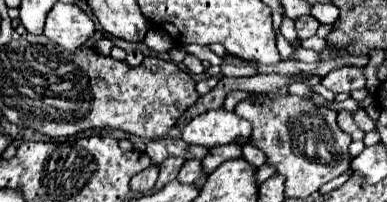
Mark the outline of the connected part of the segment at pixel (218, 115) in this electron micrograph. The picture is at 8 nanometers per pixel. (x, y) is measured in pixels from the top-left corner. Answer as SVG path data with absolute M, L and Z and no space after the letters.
M224 108L208 110L192 118L182 130L182 140L186 144L206 148L230 144L236 142L238 138L250 138L250 136L252 136L252 124Z

